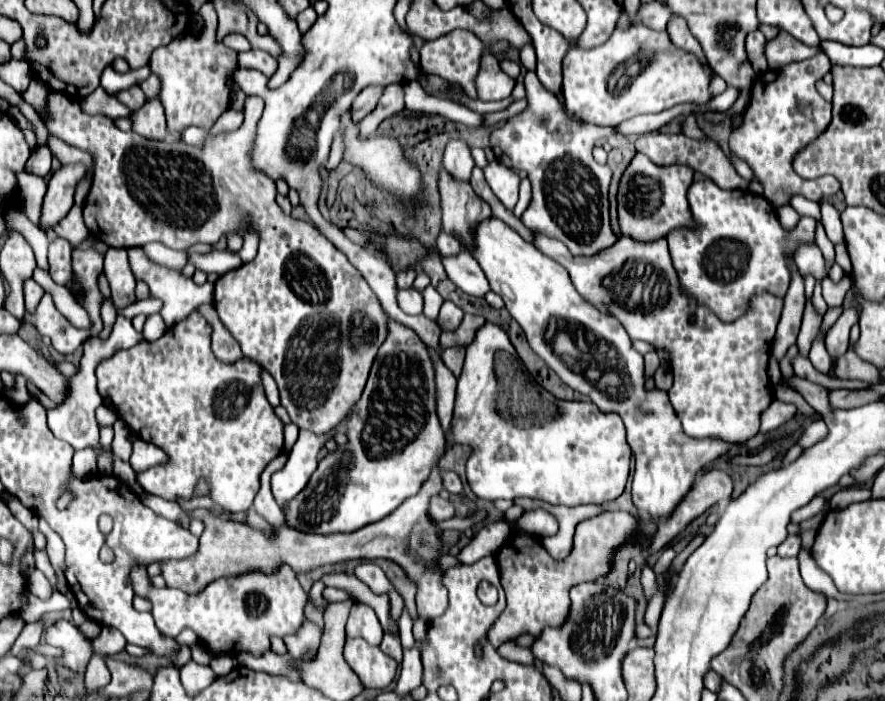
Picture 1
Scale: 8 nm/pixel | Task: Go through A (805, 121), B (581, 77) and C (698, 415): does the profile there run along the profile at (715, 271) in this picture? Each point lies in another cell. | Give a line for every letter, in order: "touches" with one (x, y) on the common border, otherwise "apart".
A: touches (768, 201)
B: apart
C: touches (704, 305)

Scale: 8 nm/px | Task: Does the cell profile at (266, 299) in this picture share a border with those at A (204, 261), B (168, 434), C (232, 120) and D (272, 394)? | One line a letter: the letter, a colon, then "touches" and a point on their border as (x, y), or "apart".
A: touches (232, 269)
B: touches (254, 362)
C: touches (231, 130)
D: touches (275, 383)

